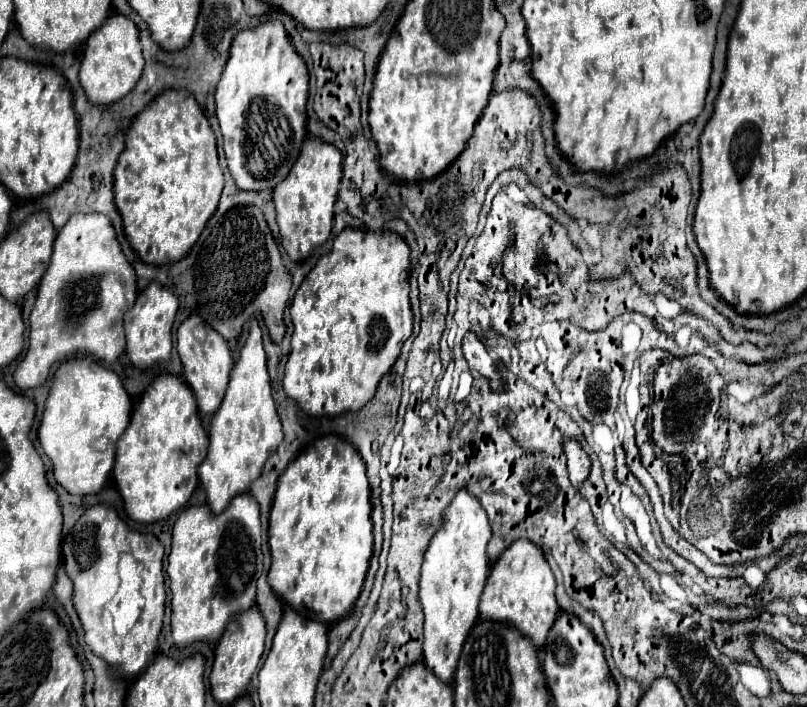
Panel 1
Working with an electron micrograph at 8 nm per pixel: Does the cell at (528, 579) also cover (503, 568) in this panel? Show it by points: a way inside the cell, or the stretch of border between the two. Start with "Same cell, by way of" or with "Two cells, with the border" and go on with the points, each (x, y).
Same cell, by way of (503, 569)

